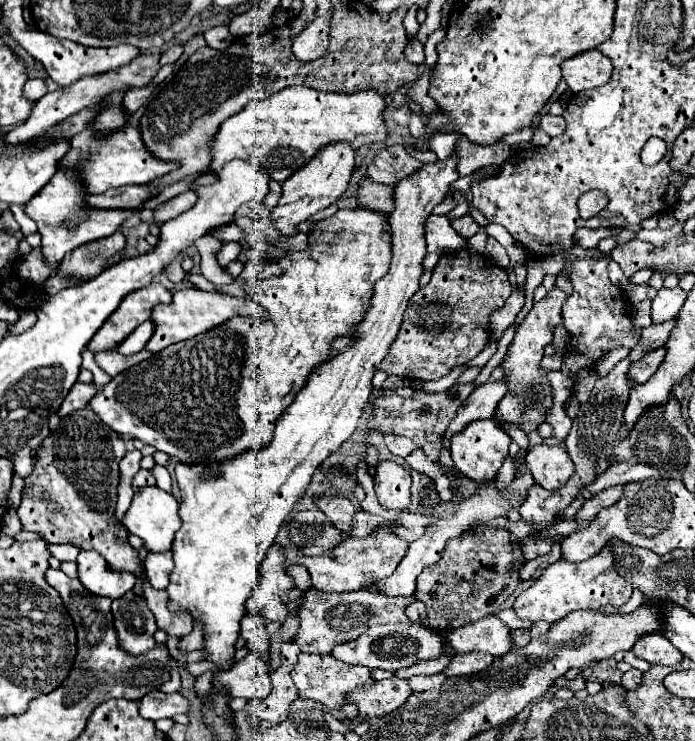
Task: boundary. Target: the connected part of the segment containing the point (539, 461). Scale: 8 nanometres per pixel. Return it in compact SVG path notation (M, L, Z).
M537 446L525 456L525 464L533 472L533 478L545 490L559 490L575 474L573 460L567 450L557 446Z

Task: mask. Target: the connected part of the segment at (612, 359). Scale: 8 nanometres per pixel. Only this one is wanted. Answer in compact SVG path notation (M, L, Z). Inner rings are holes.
M613 348L613 350L609 350L597 364L595 364L595 372L597 372L597 376L599 378L603 378L619 360L623 360L623 358L627 358L627 354L629 354L629 348Z

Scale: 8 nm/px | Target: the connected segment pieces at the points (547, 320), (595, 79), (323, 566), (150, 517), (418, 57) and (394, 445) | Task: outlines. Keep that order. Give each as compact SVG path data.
M555 288L553 292L547 294L547 298L535 302L529 314L525 316L525 320L521 322L521 326L517 326L509 352L505 360L501 362L501 368L505 374L503 378L507 384L507 394L503 396L495 412L495 420L499 424L509 422L509 424L515 424L525 434L529 434L529 432L535 432L539 424L545 422L545 416L553 404L553 394L551 394L551 384L545 376L547 370L541 368L541 360L545 356L545 346L551 344L553 340L553 328L561 322L561 306L565 298L567 298L565 292Z
M599 50L581 52L561 64L563 80L573 92L599 88L609 82L613 74L613 64Z
M379 526L373 534L365 538L349 538L341 542L341 546L335 546L321 556L315 558L299 558L299 564L303 564L313 580L313 586L323 592L351 592L365 588L365 582L373 582L373 578L381 580L385 576L391 576L399 562L403 560L405 552L409 550L409 544L401 540L397 534L393 534L387 526Z
M147 486L147 488L141 488L133 496L131 508L123 516L123 524L131 534L135 534L143 540L143 544L149 552L167 552L173 548L175 532L181 526L181 518L177 514L177 508L179 508L179 504L169 492L163 492L157 486L151 486L151 488Z
M411 40L411 42L407 44L407 48L405 48L405 56L407 56L407 60L409 60L411 64L421 66L421 64L423 64L423 60L425 60L423 44L421 44L419 40Z
M385 434L383 438L385 438L385 444L391 450L391 454L397 456L399 460L407 458L413 450L419 448L411 438L401 438L401 436L395 436L395 434Z

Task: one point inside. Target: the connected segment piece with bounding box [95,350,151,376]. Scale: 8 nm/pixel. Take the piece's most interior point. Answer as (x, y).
(113, 364)

